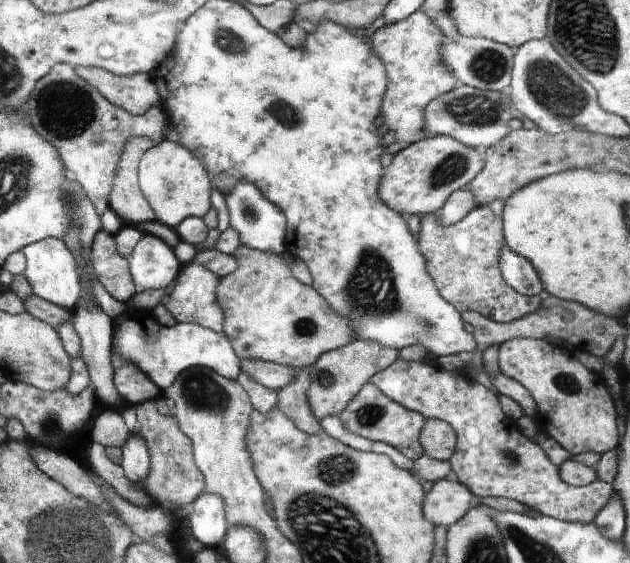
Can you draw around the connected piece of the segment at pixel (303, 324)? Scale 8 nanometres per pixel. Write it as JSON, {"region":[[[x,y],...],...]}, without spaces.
{"region":[[[240,245],[235,253],[237,269],[228,276],[221,277],[217,286],[217,297],[223,306],[223,333],[232,345],[233,351],[242,361],[266,361],[288,365],[295,370],[310,364],[317,364],[325,353],[356,341],[355,328],[343,315],[333,310],[329,302],[311,286],[298,282],[288,263],[276,253],[264,252]]]}

